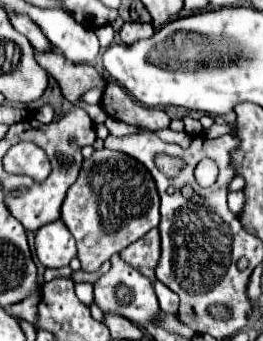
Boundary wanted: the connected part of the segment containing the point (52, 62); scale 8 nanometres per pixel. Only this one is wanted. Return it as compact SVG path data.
M49 51L49 53L35 53L37 63L57 79L65 99L77 107L83 107L91 117L107 117L105 111L99 105L85 105L81 103L81 95L93 87L101 85L101 77L95 67L91 65L73 65L71 61L65 61L61 53Z

